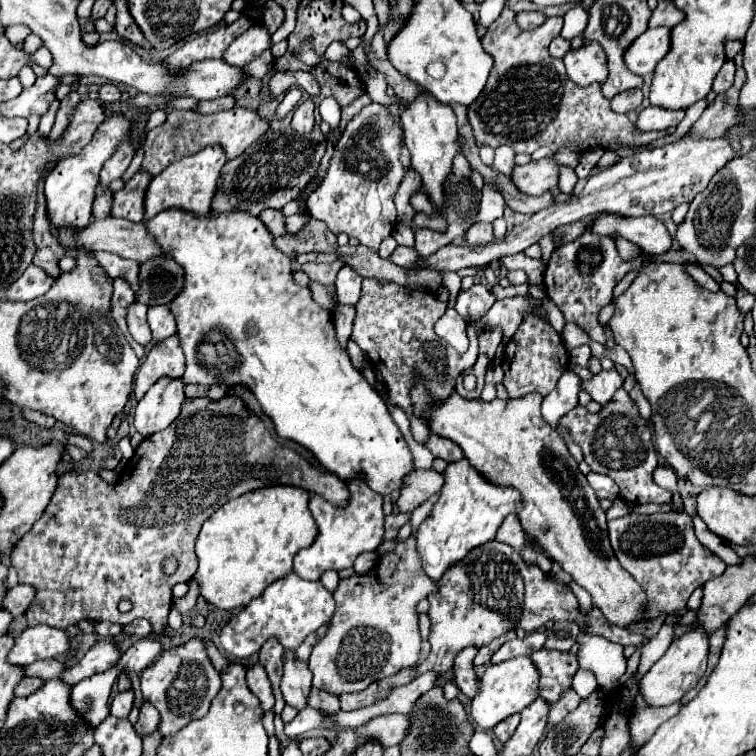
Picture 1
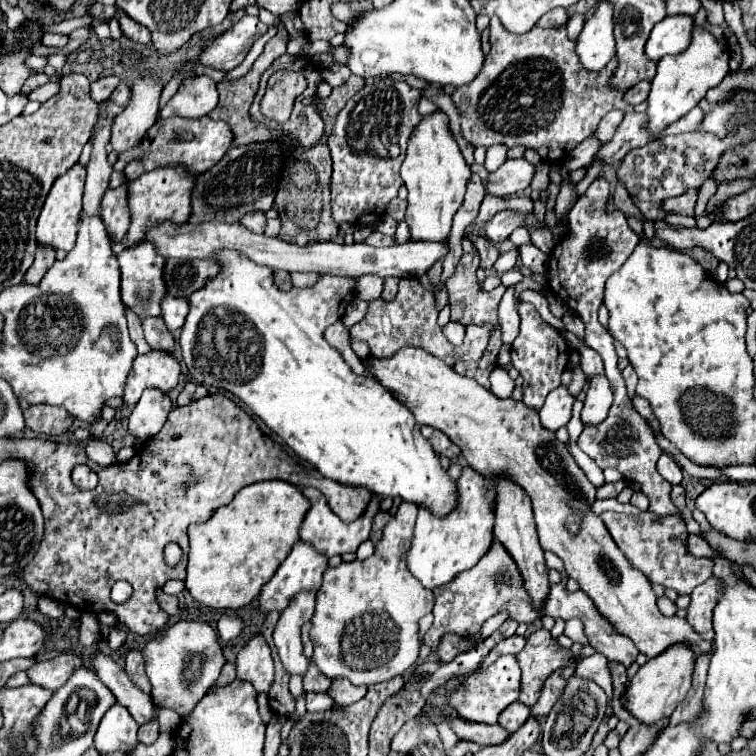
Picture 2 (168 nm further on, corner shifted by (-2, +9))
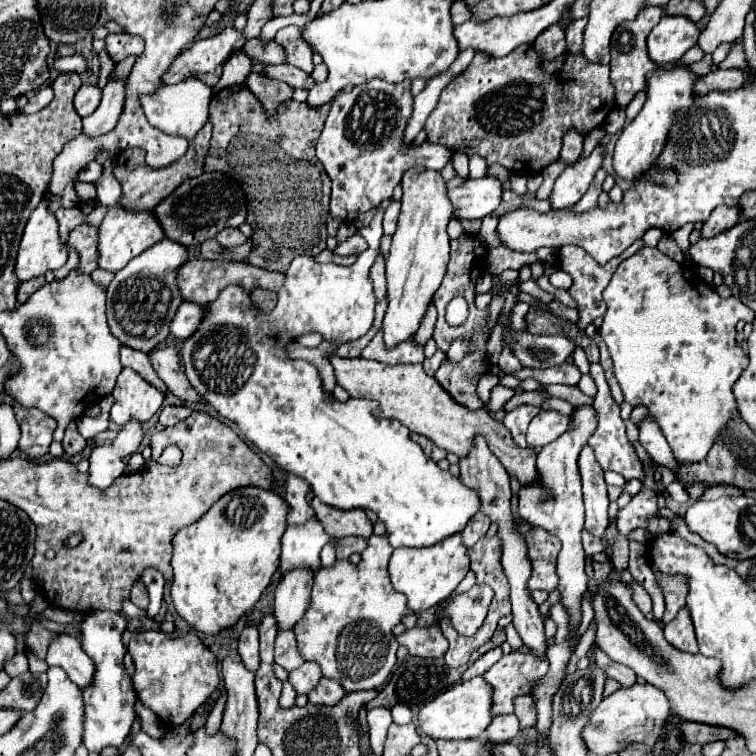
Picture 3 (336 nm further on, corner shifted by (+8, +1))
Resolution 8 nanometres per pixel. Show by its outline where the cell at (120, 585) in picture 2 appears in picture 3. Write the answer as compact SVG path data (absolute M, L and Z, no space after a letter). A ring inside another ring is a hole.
M106 610L88 615L82 623L82 647L86 655L96 663L96 683L82 691L86 703L84 745L88 753L100 753L104 747L122 747L128 737L132 719L136 717L134 711L136 691L122 661L126 653L122 643L124 629L126 629L124 615L116 615Z

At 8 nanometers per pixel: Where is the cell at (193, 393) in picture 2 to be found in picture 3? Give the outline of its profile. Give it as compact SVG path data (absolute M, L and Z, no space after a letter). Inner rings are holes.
M164 407L162 413L160 413L162 425L176 425L178 421L182 421L182 419L184 419L182 411L184 411L184 409L180 409L180 407Z

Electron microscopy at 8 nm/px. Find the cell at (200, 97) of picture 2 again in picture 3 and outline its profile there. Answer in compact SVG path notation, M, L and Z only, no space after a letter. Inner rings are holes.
M186 79L176 85L164 85L154 95L142 97L142 107L148 117L148 123L168 135L180 135L188 141L194 139L194 135L200 131L200 127L208 119L208 103L212 97L212 89L198 79Z

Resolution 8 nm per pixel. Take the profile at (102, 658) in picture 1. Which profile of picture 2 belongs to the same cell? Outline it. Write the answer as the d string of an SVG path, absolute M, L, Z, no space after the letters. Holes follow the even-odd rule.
M58 655L54 659L48 659L44 663L36 663L34 667L30 667L28 677L32 685L56 691L66 683L72 671L80 665L82 665L82 659L76 655Z

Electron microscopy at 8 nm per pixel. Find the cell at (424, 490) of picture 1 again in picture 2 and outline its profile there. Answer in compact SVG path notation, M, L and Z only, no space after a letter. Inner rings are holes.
M402 503L398 507L398 513L384 527L382 539L376 543L376 549L368 559L364 561L356 559L350 563L342 561L338 567L330 567L324 571L324 581L316 597L310 641L314 645L312 661L330 679L346 677L354 685L374 685L388 681L396 675L402 675L416 661L420 649L418 621L420 617L430 613L434 605L432 591L422 587L422 583L418 583L418 579L414 579L414 575L410 575L406 567L406 553L410 549L416 513L418 513L416 505Z

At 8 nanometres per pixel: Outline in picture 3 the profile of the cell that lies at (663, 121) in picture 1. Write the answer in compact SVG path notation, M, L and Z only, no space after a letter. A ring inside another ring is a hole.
M600 143L588 157L576 161L574 165L570 165L562 171L562 175L554 183L554 191L550 197L552 209L568 209L584 195L584 191L592 183L592 177L596 175L596 171L602 169L604 151L606 151L606 147Z

